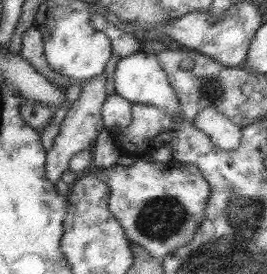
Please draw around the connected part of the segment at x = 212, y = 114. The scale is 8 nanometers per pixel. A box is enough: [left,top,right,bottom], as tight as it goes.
[191,108,241,150]

